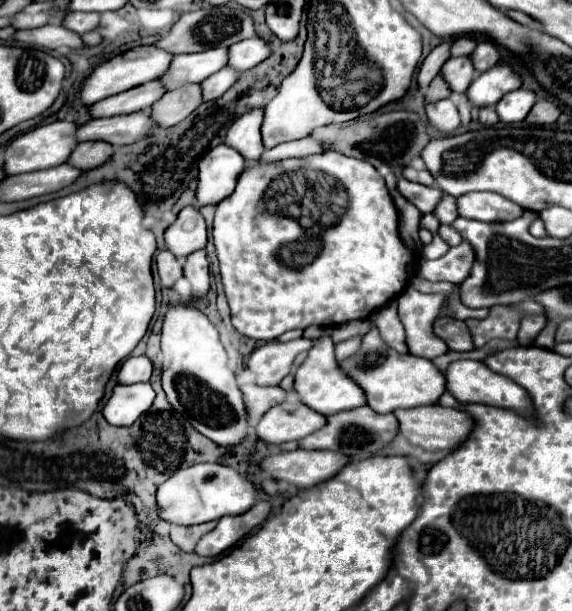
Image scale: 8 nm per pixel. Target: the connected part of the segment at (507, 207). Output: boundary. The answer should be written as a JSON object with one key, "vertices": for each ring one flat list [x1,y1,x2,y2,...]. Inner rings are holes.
{"vertices":[[465,193,457,197,459,217,477,221,513,221,523,209,497,193]]}

